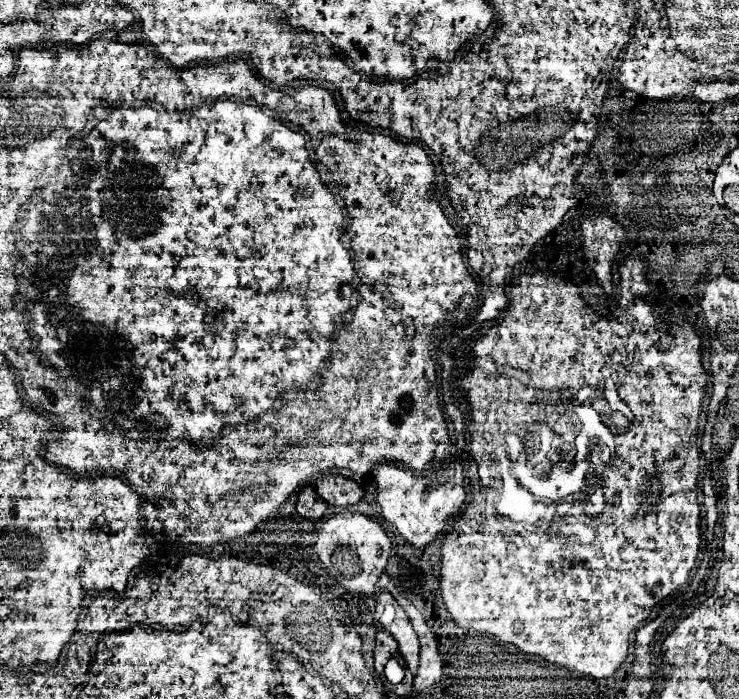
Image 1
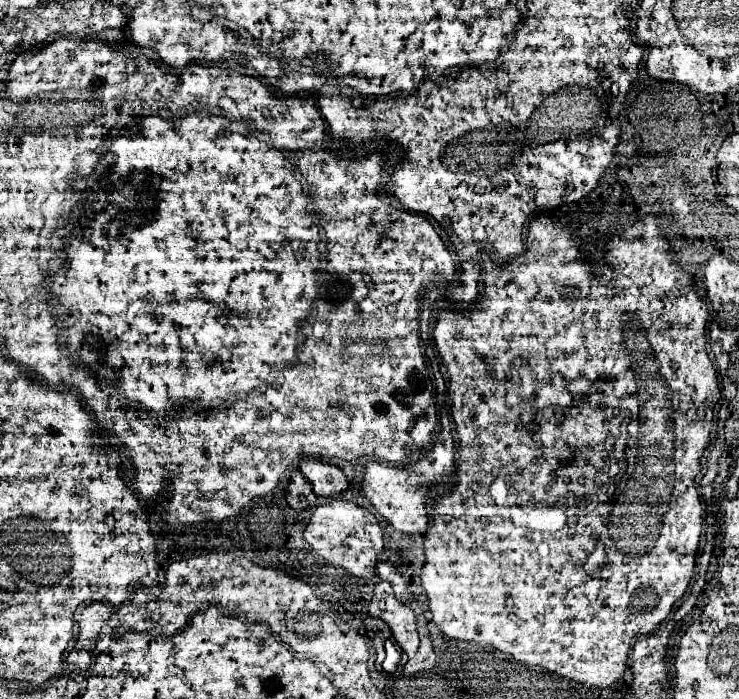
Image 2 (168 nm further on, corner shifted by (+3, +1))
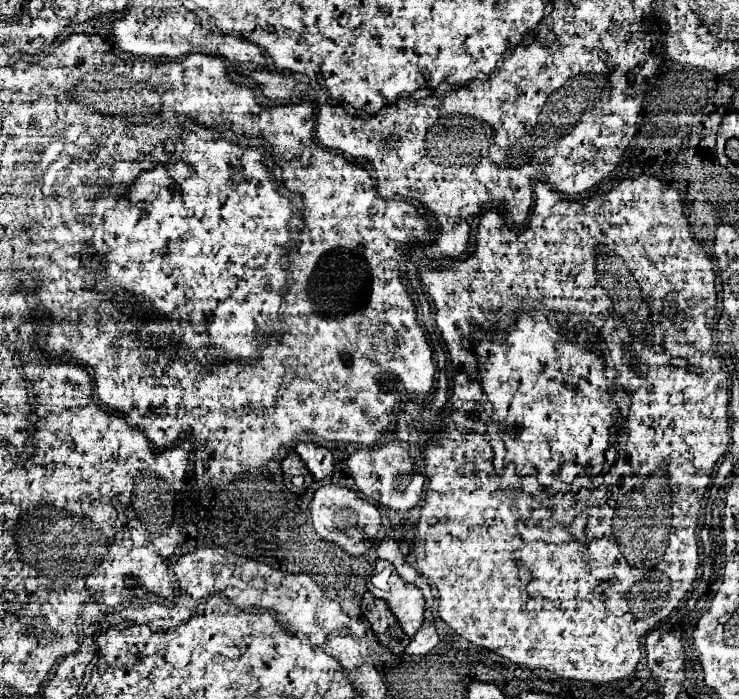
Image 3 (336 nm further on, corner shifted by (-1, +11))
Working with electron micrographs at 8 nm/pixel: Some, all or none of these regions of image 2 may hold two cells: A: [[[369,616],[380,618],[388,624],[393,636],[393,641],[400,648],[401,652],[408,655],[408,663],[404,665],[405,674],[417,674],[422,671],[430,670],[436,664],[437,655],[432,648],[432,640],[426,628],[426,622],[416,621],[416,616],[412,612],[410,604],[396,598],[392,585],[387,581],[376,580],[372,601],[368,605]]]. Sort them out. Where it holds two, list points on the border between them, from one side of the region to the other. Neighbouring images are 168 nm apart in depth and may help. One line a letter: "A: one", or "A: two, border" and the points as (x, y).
A: two, border (417, 624), (416, 630), (419, 644), (415, 654), (409, 659)

